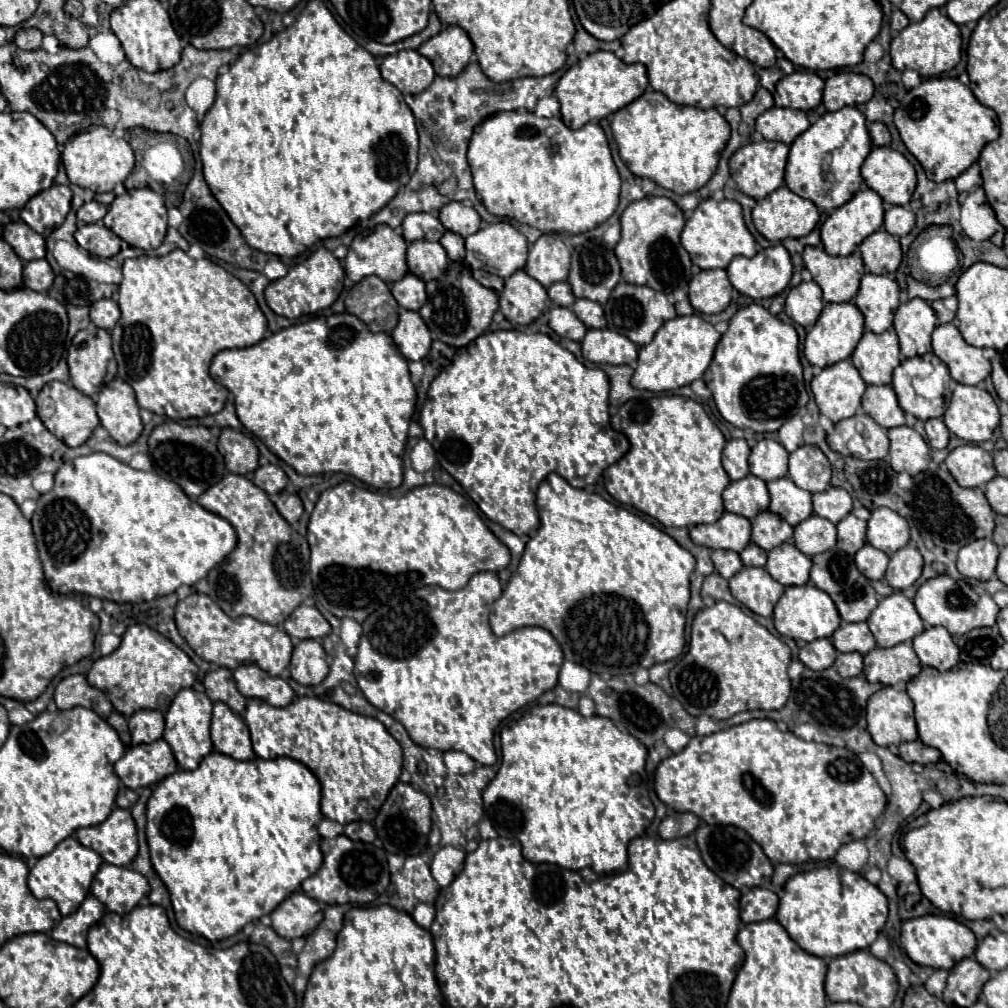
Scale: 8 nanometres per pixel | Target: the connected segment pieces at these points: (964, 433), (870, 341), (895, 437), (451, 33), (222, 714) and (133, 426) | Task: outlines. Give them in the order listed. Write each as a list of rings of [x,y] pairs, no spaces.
[[[957,384],[943,420],[955,436],[979,444],[989,440],[997,428],[999,408],[987,390]]]
[[[865,330],[851,360],[865,384],[891,384],[891,374],[901,362],[895,330],[875,334]]]
[[[897,426],[887,430],[887,436],[891,440],[889,462],[895,472],[907,472],[909,476],[917,476],[919,472],[927,470],[931,454],[927,442],[919,432],[909,426]]]
[[[447,26],[437,36],[419,46],[419,50],[435,68],[437,76],[453,78],[469,64],[473,42],[459,26]]]
[[[223,702],[213,704],[211,740],[217,752],[227,754],[235,760],[253,760],[255,752],[249,738],[249,728],[243,718]]]
[[[119,378],[105,384],[105,388],[99,392],[97,416],[103,428],[121,446],[133,444],[143,432],[135,392],[127,382]]]

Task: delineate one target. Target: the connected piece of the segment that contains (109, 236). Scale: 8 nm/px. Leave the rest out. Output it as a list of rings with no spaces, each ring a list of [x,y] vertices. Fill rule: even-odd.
[[[103,222],[81,224],[79,230],[75,232],[75,240],[91,256],[99,256],[99,258],[111,258],[121,248],[121,238],[113,234],[109,228],[105,228]]]

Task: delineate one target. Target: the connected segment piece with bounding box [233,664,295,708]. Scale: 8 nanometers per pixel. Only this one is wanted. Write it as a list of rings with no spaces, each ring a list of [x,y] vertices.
[[[243,664],[235,672],[235,682],[237,688],[243,696],[247,698],[261,698],[271,706],[287,706],[293,700],[293,690],[291,686],[277,676],[269,676],[265,670],[261,670],[255,664]]]

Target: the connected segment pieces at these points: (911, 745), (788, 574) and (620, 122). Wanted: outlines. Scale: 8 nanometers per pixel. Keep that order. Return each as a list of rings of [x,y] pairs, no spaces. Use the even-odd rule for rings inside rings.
[[[913,740],[913,742],[903,742],[899,744],[899,756],[905,762],[917,762],[917,764],[935,764],[941,758],[941,752],[937,748],[931,748],[927,744],[923,744],[921,740]]]
[[[785,542],[769,552],[767,572],[783,586],[801,586],[809,580],[811,558],[797,550],[793,542]]]
[[[647,88],[645,94],[639,96],[635,102],[617,110],[611,120],[611,130],[617,140],[623,162],[635,176],[649,178],[655,184],[659,184],[667,190],[673,190],[677,194],[695,192],[709,182],[709,178],[717,170],[721,152],[725,150],[729,136],[731,136],[729,122],[715,108],[701,110],[695,106],[679,106],[679,104],[673,104],[665,94],[655,92],[653,88]]]

